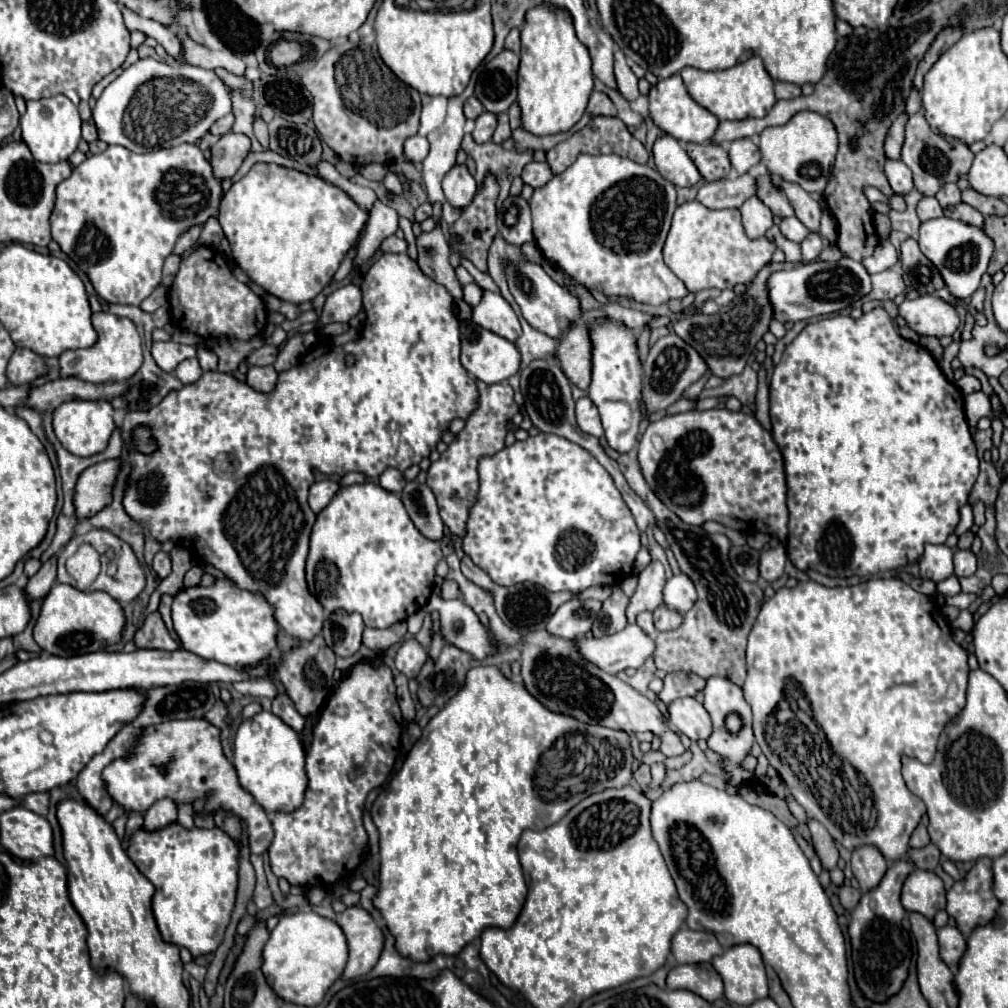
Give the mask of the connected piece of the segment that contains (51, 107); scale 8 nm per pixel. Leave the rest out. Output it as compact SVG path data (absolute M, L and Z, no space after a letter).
M57 94L53 98L43 100L31 100L27 102L27 112L21 116L21 130L23 130L23 142L29 146L31 154L39 162L61 162L67 160L81 140L81 118L77 106Z

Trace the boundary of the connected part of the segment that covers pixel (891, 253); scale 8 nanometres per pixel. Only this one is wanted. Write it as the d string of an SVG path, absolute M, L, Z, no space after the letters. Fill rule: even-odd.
M883 242L875 248L875 252L869 258L863 258L862 264L873 274L873 272L881 272L881 270L893 266L897 260L899 260L897 250L889 242Z

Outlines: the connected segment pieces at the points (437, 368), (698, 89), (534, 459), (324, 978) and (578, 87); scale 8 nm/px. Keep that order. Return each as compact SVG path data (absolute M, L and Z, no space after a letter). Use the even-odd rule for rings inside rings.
M383 254L367 270L361 290L363 290L363 308L367 314L367 322L365 322L367 326L363 328L359 342L347 342L343 346L313 348L297 366L279 374L279 384L275 386L273 392L269 392L269 394L255 392L251 386L247 386L247 384L239 382L237 378L223 374L223 372L203 372L203 376L195 384L189 384L189 386L183 386L181 390L171 392L159 406L151 408L149 412L129 412L121 424L125 452L127 452L127 458L131 464L131 472L127 476L127 488L125 488L125 496L123 496L125 512L141 528L145 528L153 536L155 542L163 544L167 540L173 540L187 548L187 536L191 536L195 556L199 556L207 564L221 570L229 580L233 580L237 584L237 588L263 594L263 598L273 606L277 624L289 636L293 636L301 642L309 642L317 634L321 634L323 622L325 622L325 610L309 594L307 584L305 584L305 558L307 558L307 550L309 550L309 534L315 524L315 512L307 506L307 490L309 490L309 486L313 482L313 474L315 474L313 470L317 470L321 474L341 474L341 476L345 476L347 472L361 472L373 480L379 478L385 468L397 468L397 470L405 472L409 466L419 464L423 458L427 458L431 454L431 450L437 448L437 442L441 440L443 432L451 426L451 422L455 418L469 418L471 412L479 406L479 392L477 392L475 380L469 378L467 370L459 362L459 344L461 344L459 342L459 334L461 334L459 322L453 314L453 298L443 286L431 282L419 270L417 262L413 258L409 258L407 254ZM349 354L355 356L353 366L347 366L347 362L345 362L345 356L349 356ZM139 426L145 426L151 432L151 436L155 438L155 442L157 442L155 452L145 454L135 448L133 430Z
M759 56L749 58L743 64L737 64L727 70L717 72L703 72L697 68L685 68L681 72L687 92L691 98L715 114L719 120L745 120L745 118L763 118L773 104L777 102L773 96L773 80L767 74Z
M539 432L535 436L529 436L523 442L515 442L513 446L499 450L495 456L485 456L479 460L479 496L477 496L475 506L471 508L471 518L467 520L467 534L463 538L463 552L473 560L475 566L483 568L491 576L491 580L501 584L501 586L515 586L521 582L531 582L531 584L543 586L545 590L551 590L551 592L561 592L561 590L581 592L581 590L595 586L595 584L601 584L601 586L619 584L621 580L625 580L631 574L635 556L639 552L639 530L635 526L635 518L633 518L629 506L623 502L611 476L595 460L595 456L591 456L579 444L569 442L567 438Z
M305 910L283 916L273 928L263 948L261 972L265 974L279 1000L299 1006L317 1006L321 1004L329 986L341 976L345 964L347 942L339 926L327 918L317 916L311 910Z
M539 6L527 12L521 30L521 66L517 78L517 104L521 108L521 128L533 136L553 136L567 132L579 122L593 92L591 58L577 40L571 18Z

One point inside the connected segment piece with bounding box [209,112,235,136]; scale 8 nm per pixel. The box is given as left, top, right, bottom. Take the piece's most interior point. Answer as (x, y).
(223, 125)

